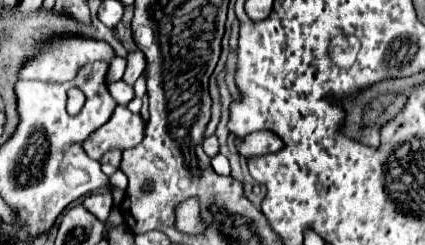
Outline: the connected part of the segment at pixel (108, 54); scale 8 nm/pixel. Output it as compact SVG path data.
M62 38L62 40L52 40L44 44L44 52L36 54L34 58L28 60L28 64L22 68L20 78L22 80L42 80L42 82L66 82L74 80L76 72L94 60L106 60L110 62L114 58L114 50L106 42L98 40L86 40L86 38Z

